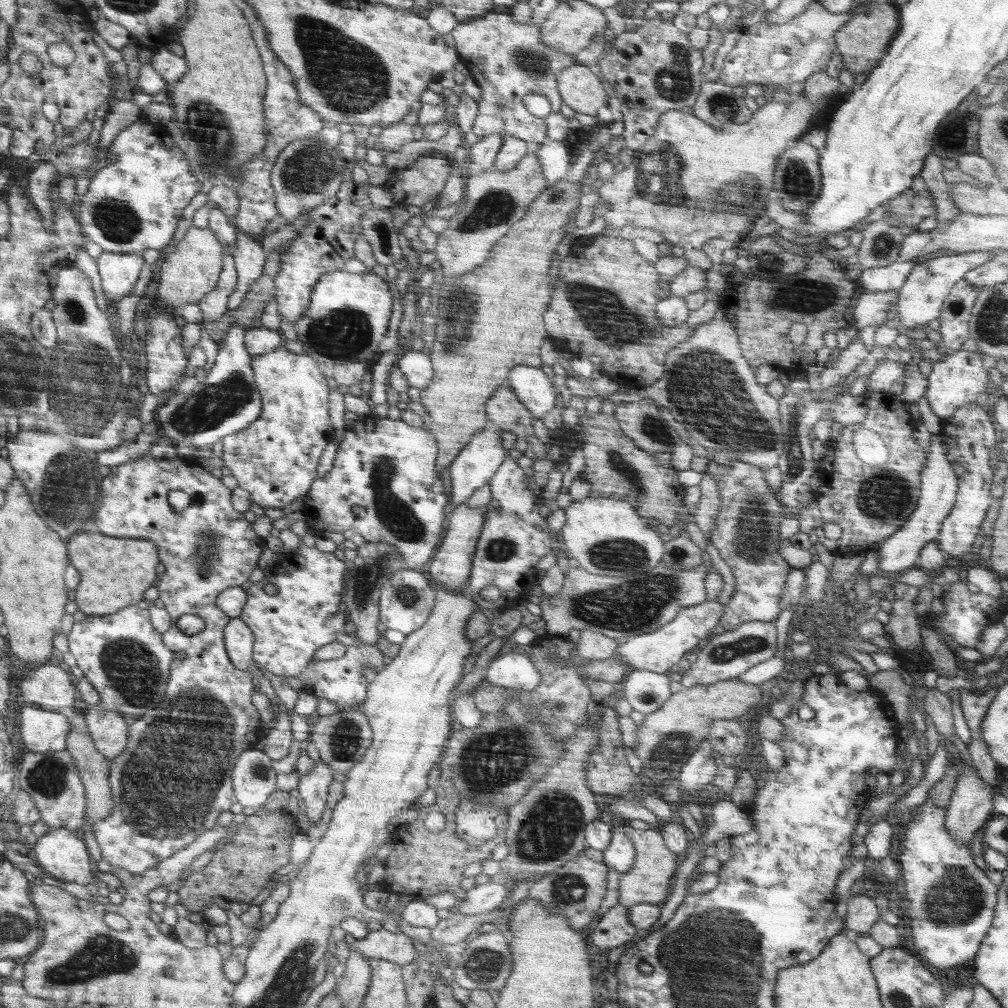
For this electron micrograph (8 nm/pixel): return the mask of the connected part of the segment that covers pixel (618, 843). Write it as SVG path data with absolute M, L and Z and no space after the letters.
M614 825L612 840L603 850L604 860L601 866L604 870L613 868L618 874L630 872L634 866L635 848L631 839L625 834L623 826Z

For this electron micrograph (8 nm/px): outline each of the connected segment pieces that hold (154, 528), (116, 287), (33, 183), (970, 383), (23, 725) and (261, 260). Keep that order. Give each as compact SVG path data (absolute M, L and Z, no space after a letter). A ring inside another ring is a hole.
M148 455L138 461L132 461L128 464L124 464L118 467L112 468L110 476L101 478L101 502L96 512L95 520L98 524L99 531L113 536L122 538L147 538L151 541L157 542L161 550L161 562L165 565L166 572L161 575L161 581L158 583L161 600L165 603L167 610L172 615L174 626L168 632L164 634L165 643L170 647L170 650L174 652L185 652L187 654L186 659L176 657L173 662L173 670L171 673L171 681L169 682L169 689L165 698L165 701L150 712L148 718L143 717L144 720L138 720L136 724L131 725L131 735L129 740L129 746L120 757L112 760L113 766L111 769L111 786L114 793L114 814L105 820L104 822L98 823L98 827L94 828L94 833L91 834L92 844L95 846L95 850L99 857L107 860L112 866L118 866L128 870L134 875L146 874L152 869L156 869L160 862L168 860L168 858L174 857L174 855L181 853L182 850L188 848L188 846L194 845L195 841L198 841L206 832L215 830L218 825L218 820L222 816L222 812L230 811L234 802L236 802L236 787L234 784L234 769L236 768L238 757L245 752L246 748L250 748L252 744L258 742L258 734L260 734L260 715L258 709L252 704L251 698L252 693L257 689L257 682L248 673L240 670L234 666L233 659L230 656L227 640L226 640L226 627L232 620L231 616L228 615L219 606L219 598L225 590L233 589L234 586L240 586L244 584L252 570L256 568L256 562L260 560L260 554L262 550L266 548L265 538L260 538L254 534L250 522L244 520L244 514L242 511L238 511L233 503L234 491L224 485L222 479L216 478L212 472L206 470L205 467L199 466L195 463L189 462L184 458L176 459L156 459L154 456ZM174 490L180 490L188 493L192 502L188 508L184 511L178 511L168 500L170 500L170 494ZM186 614L200 616L206 622L206 628L194 635L188 635L186 632L182 632L178 628L178 622L182 616Z
M105 251L96 263L102 278L103 291L106 297L122 298L130 295L140 280L142 268L146 264L140 252L117 253Z
M42 161L36 169L29 171L27 181L32 203L42 212L44 226L46 226L46 230L50 233L53 232L53 226L55 225L53 222L55 217L54 201L51 200L50 193L52 185L54 185L58 178L58 168L52 162Z
M962 350L945 352L942 360L933 364L930 374L927 376L928 388L925 392L926 399L932 412L941 419L950 418L954 411L963 404L979 402L987 397L989 368L984 365L982 352L970 352Z
M31 705L22 709L19 730L29 750L42 754L68 749L73 723L67 711Z
M237 231L233 255L237 270L237 283L232 298L228 300L228 309L237 309L246 297L250 286L262 276L265 267L265 251L260 240L249 237L242 231Z

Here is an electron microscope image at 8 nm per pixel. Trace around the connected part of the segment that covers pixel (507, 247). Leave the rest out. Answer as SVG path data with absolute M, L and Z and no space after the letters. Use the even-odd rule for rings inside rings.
M568 178L548 186L529 206L528 212L521 221L509 229L501 240L491 249L489 258L474 269L474 274L463 274L464 278L450 278L443 284L439 292L440 314L442 324L434 326L436 340L429 355L434 358L434 378L428 390L422 389L420 401L425 408L432 425L431 432L438 439L438 476L456 460L461 450L480 433L488 420L488 398L493 397L502 387L512 366L525 365L541 369L540 342L546 338L546 328L542 322L542 314L550 304L550 282L546 278L546 270L550 270L552 256L559 248L562 238L562 228L568 222L574 221L574 208L579 206L578 200L583 195L580 181Z

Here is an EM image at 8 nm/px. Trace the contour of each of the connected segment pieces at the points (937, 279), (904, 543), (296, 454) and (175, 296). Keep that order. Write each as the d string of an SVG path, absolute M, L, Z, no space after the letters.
M979 250L967 253L935 254L922 259L910 271L897 298L896 324L906 329L924 328L924 324L940 318L946 297L952 292L953 286L963 279L965 274L976 266L988 262L1000 254L1000 250Z
M941 434L931 436L927 454L929 455L929 461L926 462L926 468L922 469L921 494L920 500L917 502L917 508L913 510L909 520L876 550L880 554L880 571L877 574L885 575L891 572L902 574L910 568L916 567L916 562L921 556L921 550L930 541L934 541L940 536L941 526L957 502L958 477L949 459L946 458L945 445Z
M286 348L252 357L251 366L256 387L261 393L262 410L260 416L244 430L235 432L223 440L226 467L238 480L238 487L250 493L251 501L265 508L283 509L294 498L306 494L316 478L318 458L332 439L332 423L328 420L327 378L322 376L319 364L310 356L294 354Z
M192 226L182 239L176 250L167 255L166 262L163 263L160 272L160 282L156 303L172 310L172 306L178 306L178 309L188 306L188 304L199 304L210 292L218 288L221 274L225 269L225 246L221 239L212 228L199 228Z

